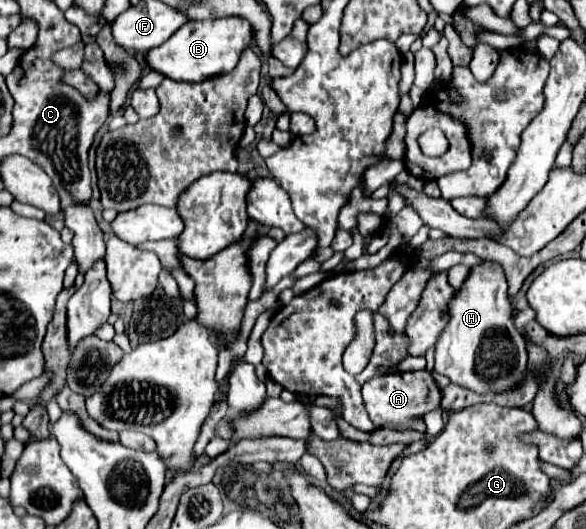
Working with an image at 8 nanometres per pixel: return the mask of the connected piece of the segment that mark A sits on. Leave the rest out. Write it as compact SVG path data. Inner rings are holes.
M429 370L397 372L397 374L387 374L383 378L371 378L369 382L365 382L363 384L363 402L365 402L367 414L377 430L389 428L389 430L405 432L405 430L409 430L411 420L417 420L417 418L423 420L429 412L433 412L441 406L441 390Z

